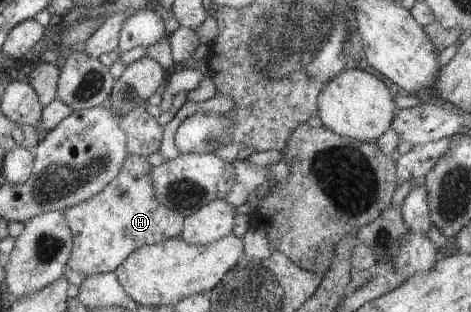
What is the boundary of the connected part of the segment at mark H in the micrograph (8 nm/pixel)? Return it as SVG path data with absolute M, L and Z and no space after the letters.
M130 155L122 170L100 193L62 211L73 239L67 268L86 276L113 272L139 247L181 235L185 215L175 208L165 209L154 195L153 166L146 156Z

